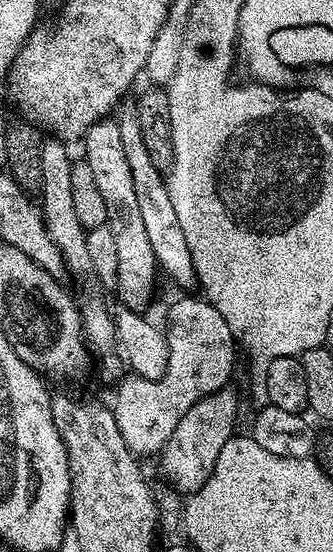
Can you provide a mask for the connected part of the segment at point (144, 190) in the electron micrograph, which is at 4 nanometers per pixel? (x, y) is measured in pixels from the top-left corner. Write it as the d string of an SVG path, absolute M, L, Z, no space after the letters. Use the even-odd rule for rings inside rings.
M135 112L119 115L118 136L122 136L122 148L126 151L126 160L130 160L130 177L134 180L138 209L146 227L146 237L150 239L150 248L154 248L156 265L163 273L165 270L176 285L184 289L181 291L195 291L198 283L192 249L190 244L186 244L186 232L182 232L182 224L178 224L165 175L158 168L154 168L154 160L150 160L150 152L146 152L146 140L142 140L142 128L138 128L138 116Z

